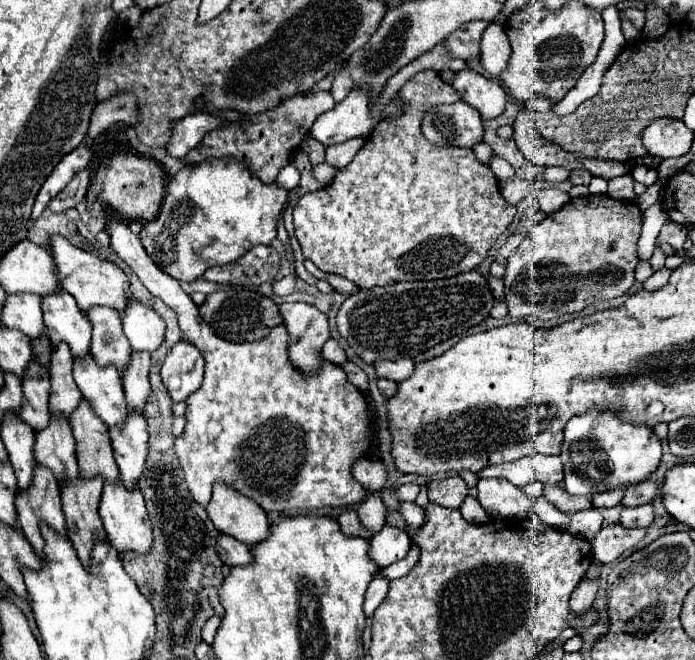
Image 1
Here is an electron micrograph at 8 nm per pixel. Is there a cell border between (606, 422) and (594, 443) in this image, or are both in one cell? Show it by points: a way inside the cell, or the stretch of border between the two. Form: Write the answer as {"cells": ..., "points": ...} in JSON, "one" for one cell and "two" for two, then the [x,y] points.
{"cells":"one","points":[[608,438]]}

